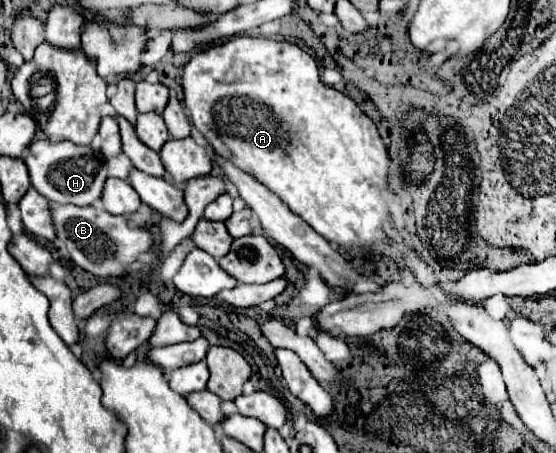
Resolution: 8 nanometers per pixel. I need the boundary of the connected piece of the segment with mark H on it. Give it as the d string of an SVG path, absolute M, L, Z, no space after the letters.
M35 141L25 153L31 185L49 201L59 205L93 205L101 199L105 181L109 177L107 163L101 151L93 153L89 145L75 145L71 141Z

